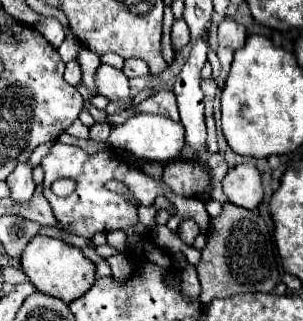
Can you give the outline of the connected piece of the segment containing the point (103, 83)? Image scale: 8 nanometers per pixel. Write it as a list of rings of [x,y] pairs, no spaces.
[[[100,65],[96,71],[96,87],[98,93],[104,95],[112,103],[130,103],[130,87],[128,87],[128,77],[110,67],[110,65]]]

